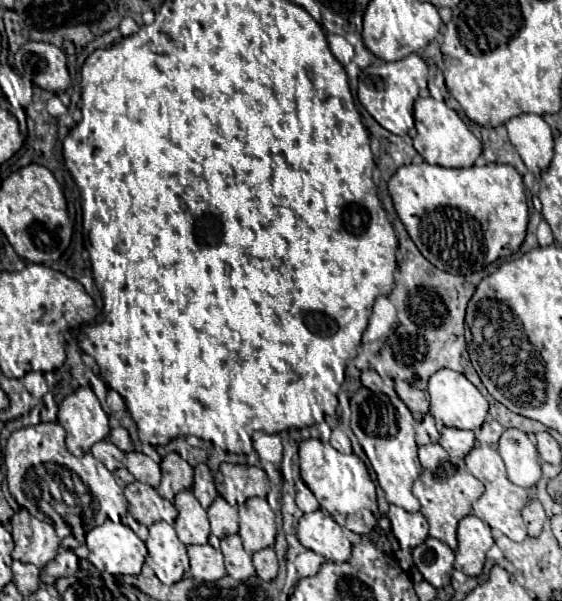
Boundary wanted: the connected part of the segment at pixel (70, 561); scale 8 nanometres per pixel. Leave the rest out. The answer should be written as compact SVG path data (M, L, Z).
M60 548L57 556L40 572L44 584L54 584L58 578L73 576L79 569L79 558L73 550Z

